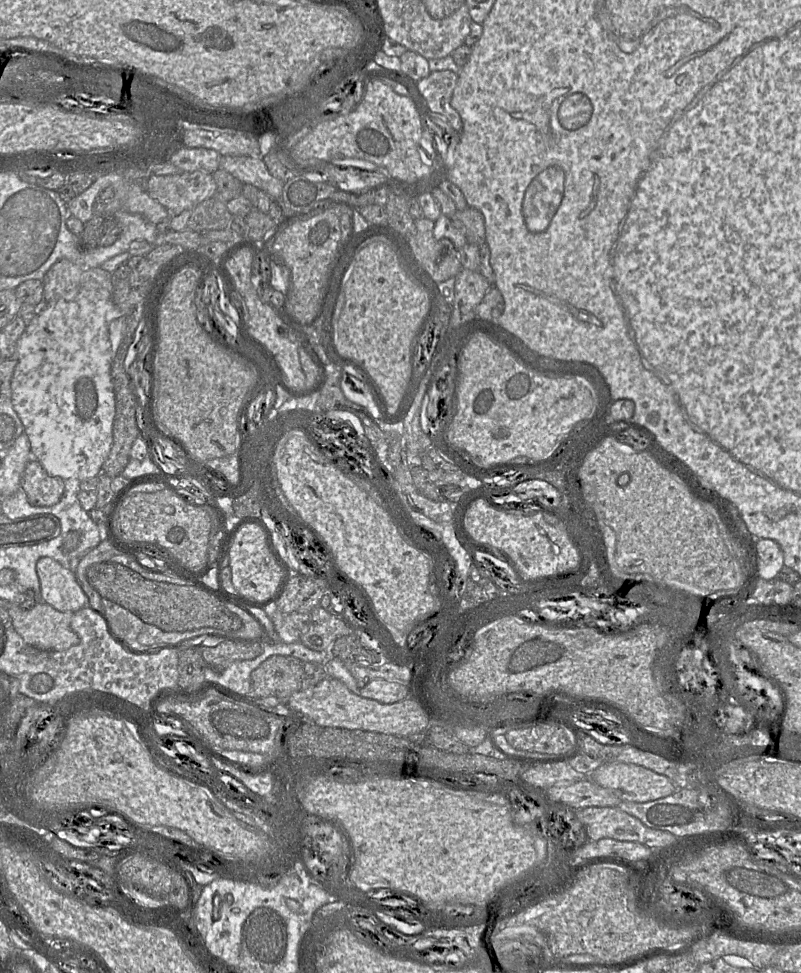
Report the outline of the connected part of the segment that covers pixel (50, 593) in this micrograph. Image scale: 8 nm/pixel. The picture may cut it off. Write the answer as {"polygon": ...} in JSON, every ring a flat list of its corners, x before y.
{"polygon":[[50,557,36,563,43,602,61,612,76,612,90,607,89,599,79,584,75,572]]}

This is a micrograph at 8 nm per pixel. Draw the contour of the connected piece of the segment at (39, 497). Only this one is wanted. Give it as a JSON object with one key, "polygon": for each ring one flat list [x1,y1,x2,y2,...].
{"polygon":[[31,459,22,474,21,488,31,505,50,507,63,497,65,481,61,477,50,476,37,459]]}

